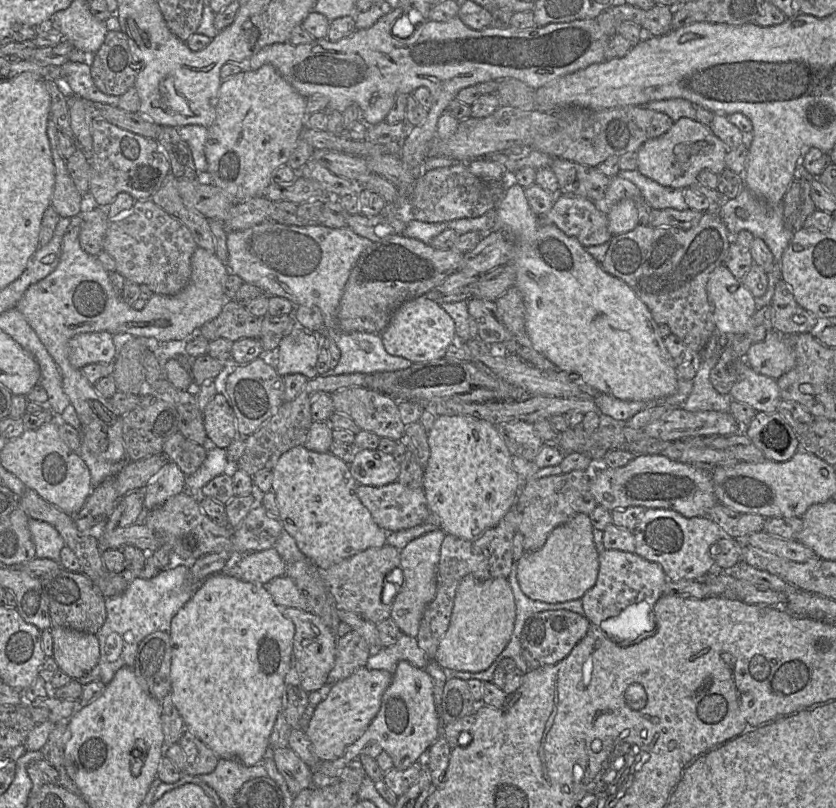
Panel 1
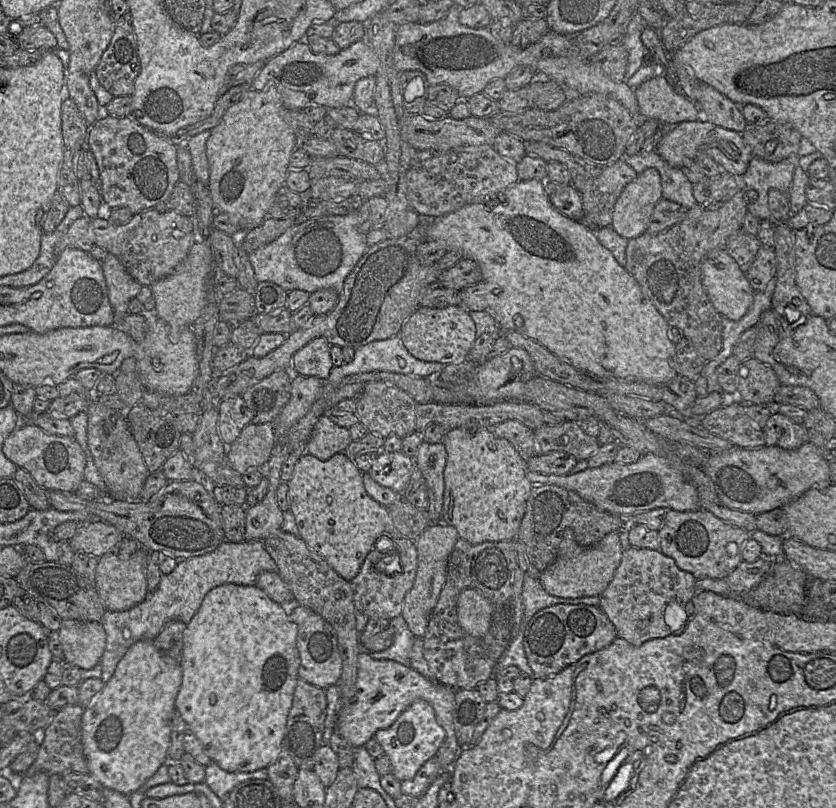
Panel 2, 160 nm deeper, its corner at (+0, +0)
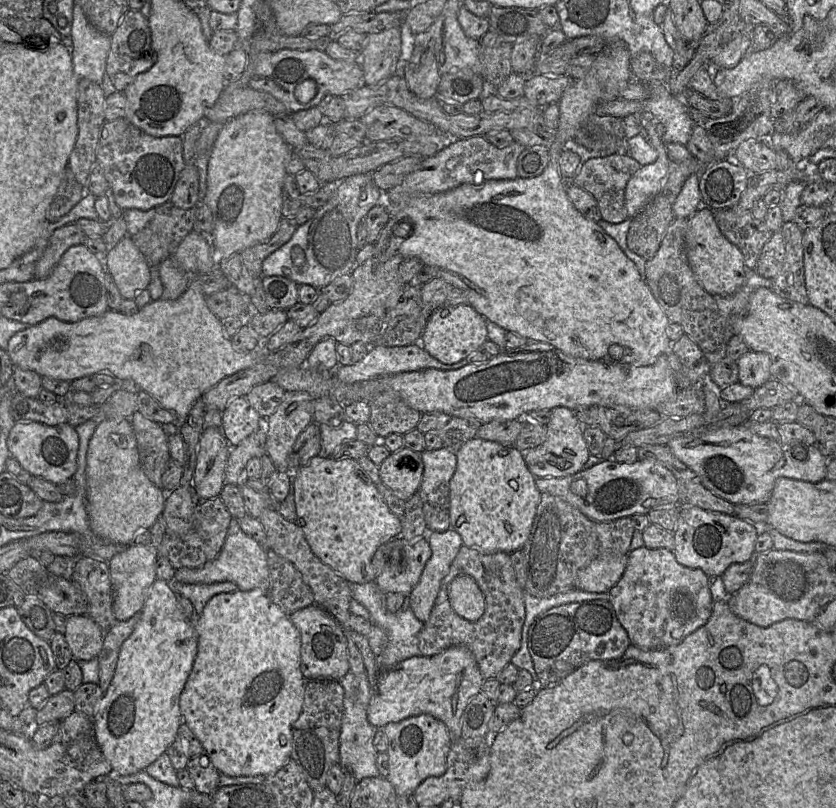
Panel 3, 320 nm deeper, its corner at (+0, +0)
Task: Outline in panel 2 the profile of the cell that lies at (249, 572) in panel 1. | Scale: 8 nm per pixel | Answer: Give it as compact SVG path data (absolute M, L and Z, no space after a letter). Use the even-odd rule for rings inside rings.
M223 540L211 552L201 556L178 560L174 570L161 576L158 588L149 592L145 600L125 611L106 610L100 622L106 632L106 646L100 660L101 680L106 684L127 650L137 641L153 640L167 623L179 620L186 624L199 610L205 595L213 588L226 583L255 585L263 571L277 572L277 566L262 540L230 542Z

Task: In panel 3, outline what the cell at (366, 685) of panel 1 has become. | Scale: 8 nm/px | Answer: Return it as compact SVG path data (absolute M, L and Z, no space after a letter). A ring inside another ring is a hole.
M351 631L351 638L361 653L365 674L371 686L371 699L367 707L367 721L379 728L398 723L408 717L429 714L447 727L453 743L461 738L461 717L468 702L486 681L478 664L466 647L453 646L433 656L415 656L392 666L384 666L371 651L368 640Z

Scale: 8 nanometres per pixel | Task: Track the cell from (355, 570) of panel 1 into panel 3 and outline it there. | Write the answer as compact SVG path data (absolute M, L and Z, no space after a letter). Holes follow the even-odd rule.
M426 536L416 540L392 539L378 547L371 559L374 582L385 595L399 593L407 597L430 557Z

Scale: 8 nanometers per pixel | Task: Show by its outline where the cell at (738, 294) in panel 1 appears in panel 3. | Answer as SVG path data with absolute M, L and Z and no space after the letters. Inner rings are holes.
M700 206L688 218L684 238L688 263L695 279L707 293L728 296L742 286L746 274L742 254L719 230L713 210Z

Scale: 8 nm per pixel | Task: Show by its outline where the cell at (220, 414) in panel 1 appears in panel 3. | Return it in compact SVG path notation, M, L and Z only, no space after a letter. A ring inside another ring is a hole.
M246 396L233 398L221 414L221 429L231 447L259 429L266 420L250 405Z

